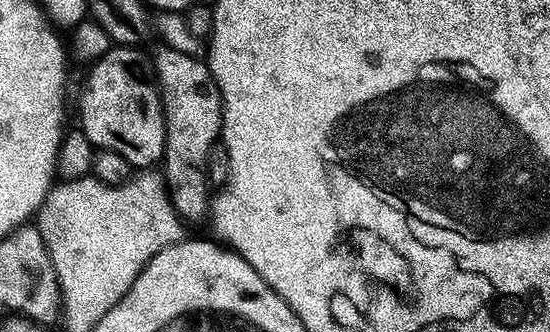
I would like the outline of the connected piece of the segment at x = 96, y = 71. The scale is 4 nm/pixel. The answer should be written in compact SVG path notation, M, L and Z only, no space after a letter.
M113 46L89 68L88 83L78 102L78 109L82 121L80 129L95 148L114 149L134 169L151 168L163 158L166 141L164 107L160 103L160 92L154 82L153 68L135 46Z

